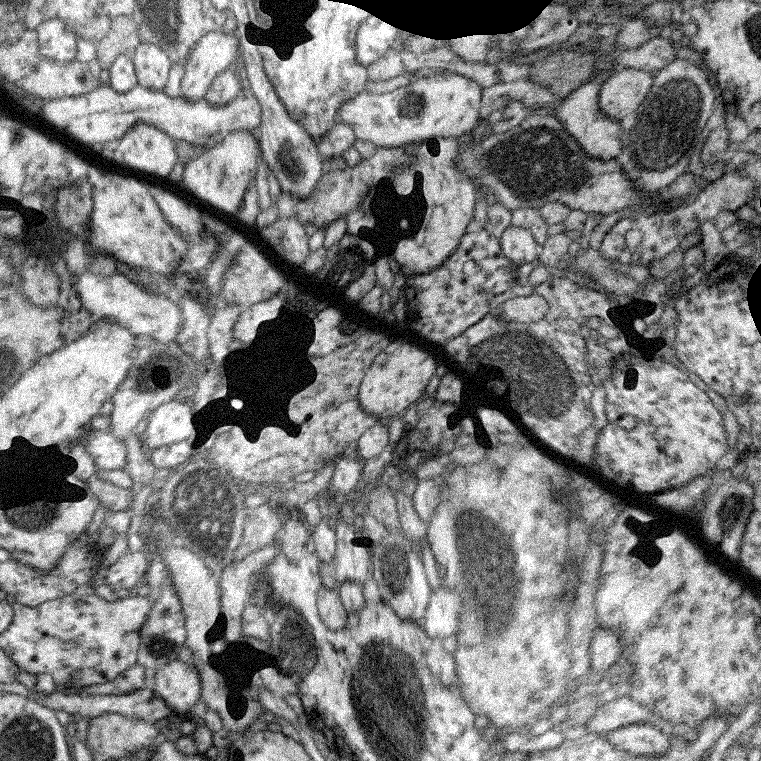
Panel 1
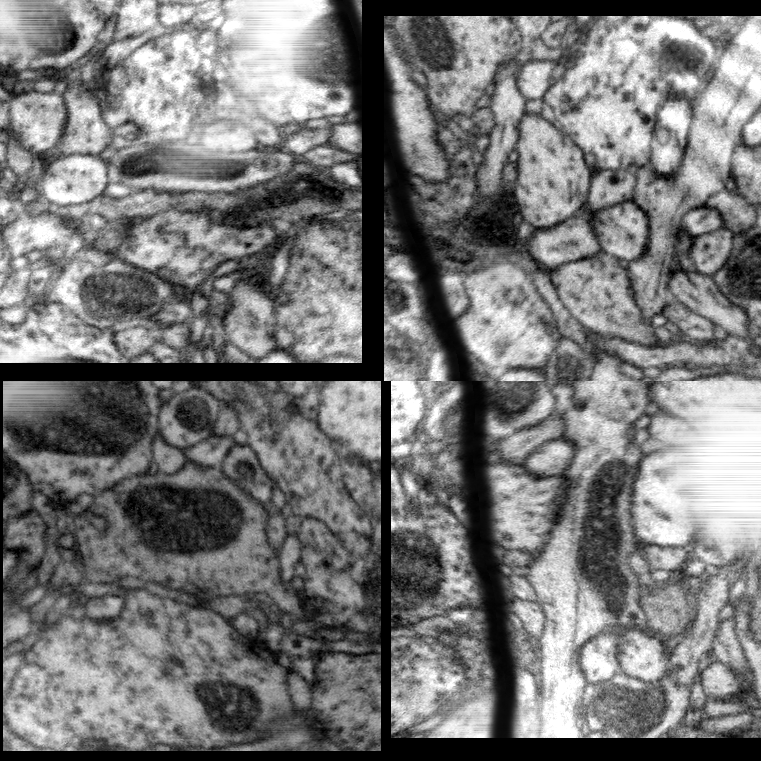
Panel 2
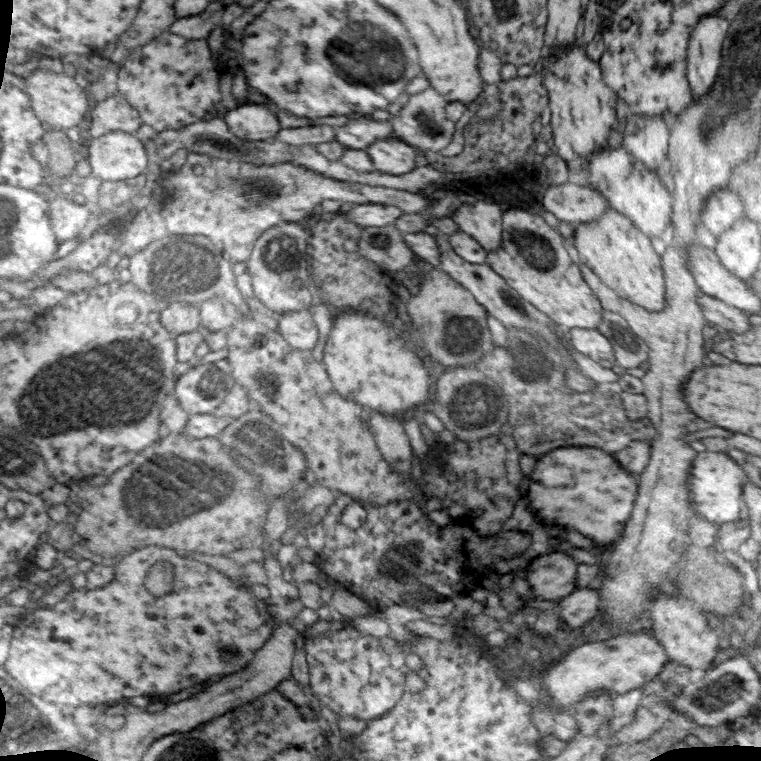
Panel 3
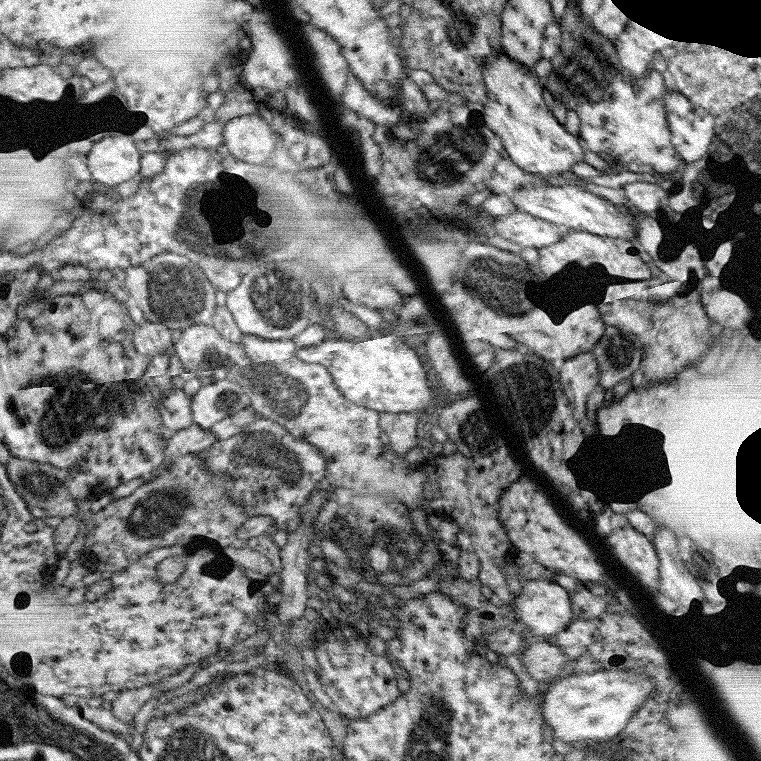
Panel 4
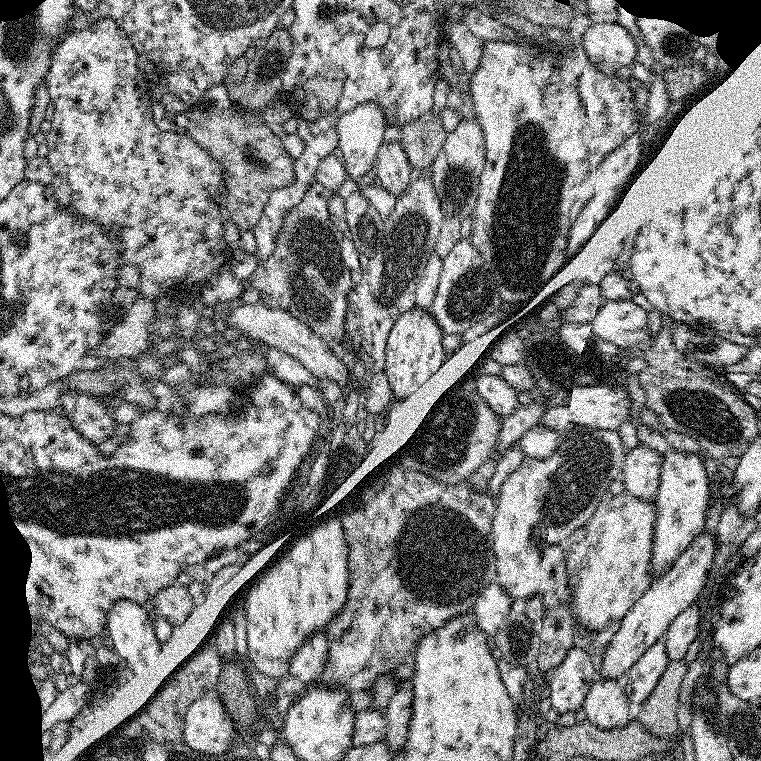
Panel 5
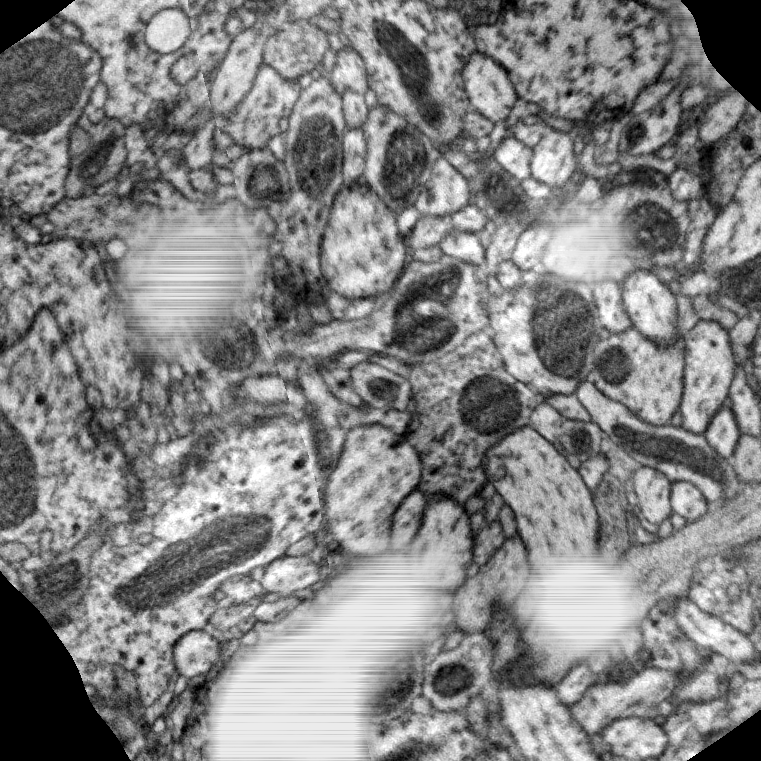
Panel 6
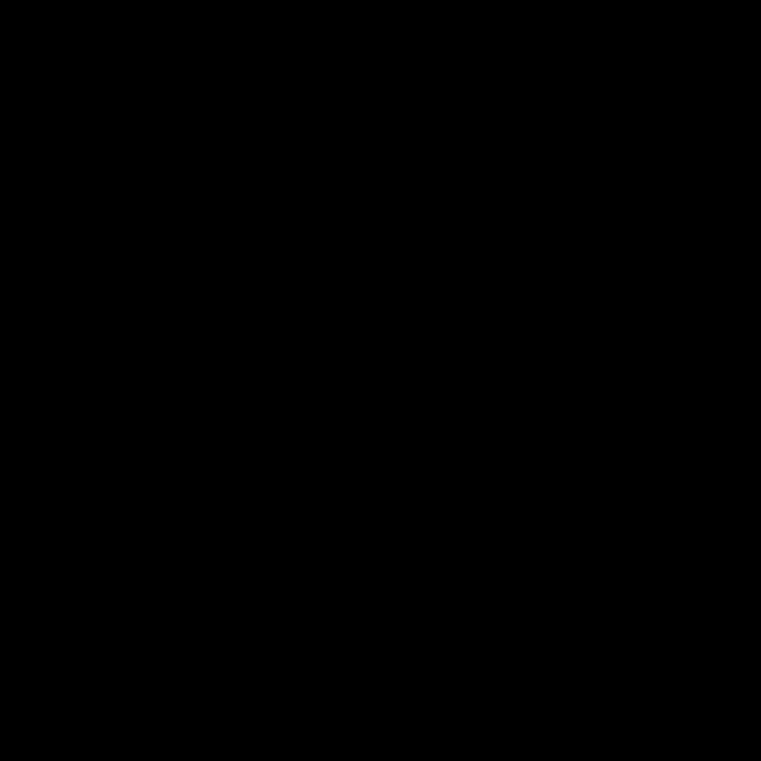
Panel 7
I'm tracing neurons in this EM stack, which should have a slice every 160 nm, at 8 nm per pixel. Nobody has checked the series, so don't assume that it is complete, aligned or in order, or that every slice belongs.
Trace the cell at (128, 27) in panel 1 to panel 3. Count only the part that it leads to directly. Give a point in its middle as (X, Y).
(754, 188)

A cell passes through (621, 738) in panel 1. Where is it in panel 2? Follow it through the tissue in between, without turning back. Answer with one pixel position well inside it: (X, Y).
(11, 629)

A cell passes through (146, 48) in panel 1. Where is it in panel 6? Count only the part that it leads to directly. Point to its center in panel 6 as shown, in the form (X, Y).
(688, 503)

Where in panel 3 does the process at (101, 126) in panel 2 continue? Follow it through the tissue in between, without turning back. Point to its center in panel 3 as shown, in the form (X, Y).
(113, 114)

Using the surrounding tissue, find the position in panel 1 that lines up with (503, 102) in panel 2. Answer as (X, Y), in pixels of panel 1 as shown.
(37, 285)

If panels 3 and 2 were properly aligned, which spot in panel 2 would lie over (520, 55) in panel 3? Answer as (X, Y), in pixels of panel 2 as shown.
(462, 94)

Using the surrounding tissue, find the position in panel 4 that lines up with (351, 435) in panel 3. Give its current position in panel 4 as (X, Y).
(363, 438)

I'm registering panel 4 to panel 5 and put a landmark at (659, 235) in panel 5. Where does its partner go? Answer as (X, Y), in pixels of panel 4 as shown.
(288, 95)

